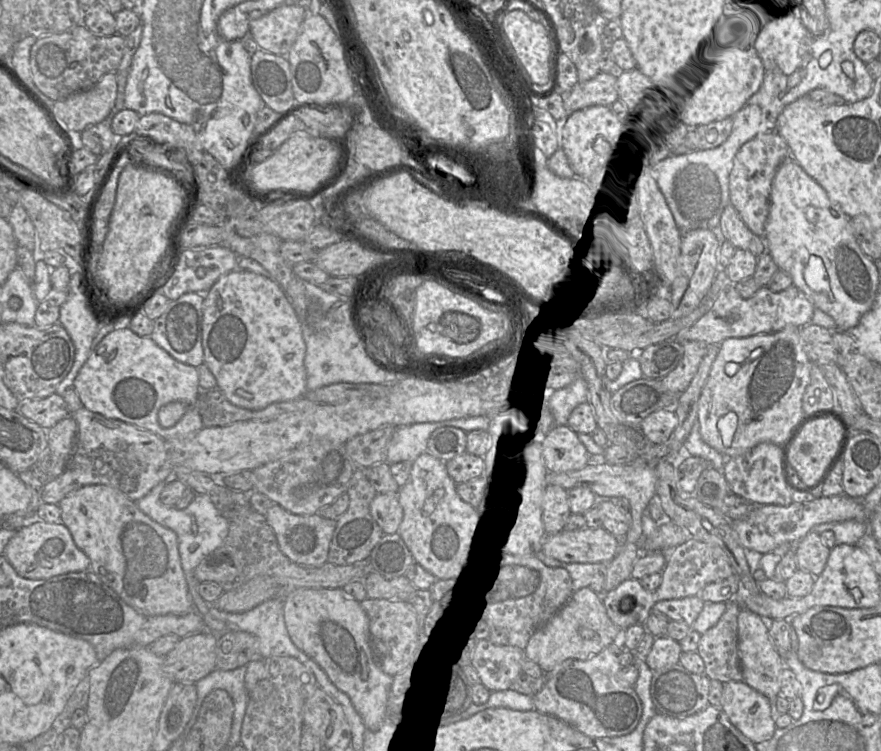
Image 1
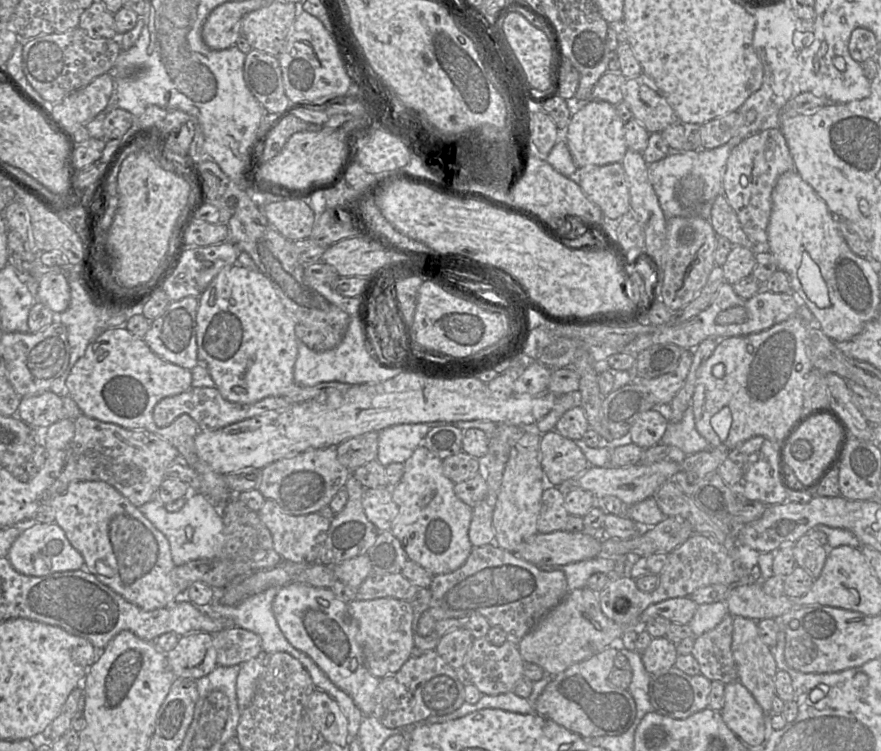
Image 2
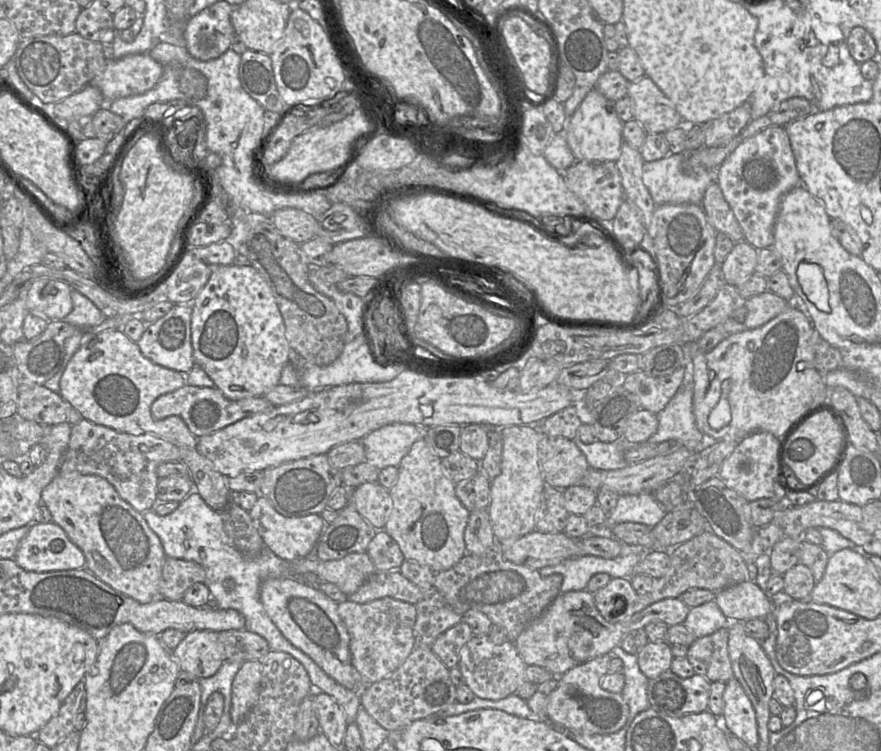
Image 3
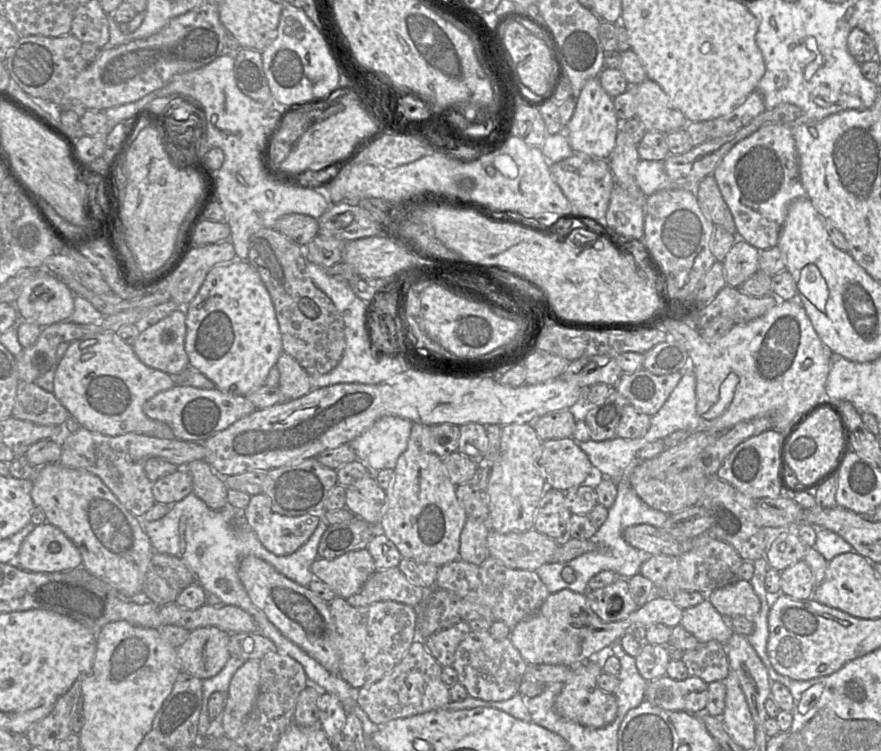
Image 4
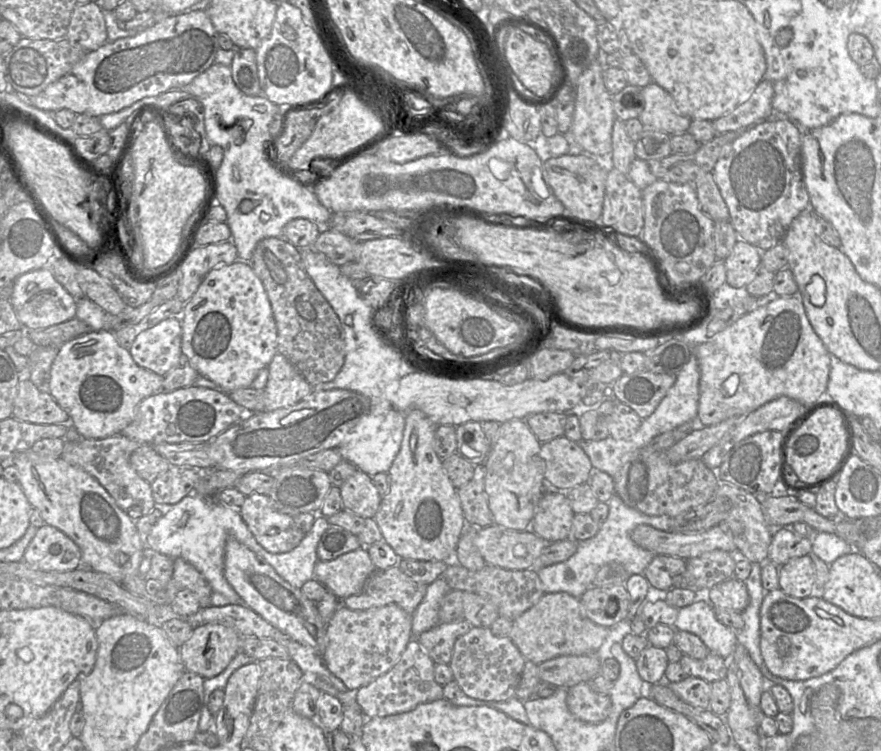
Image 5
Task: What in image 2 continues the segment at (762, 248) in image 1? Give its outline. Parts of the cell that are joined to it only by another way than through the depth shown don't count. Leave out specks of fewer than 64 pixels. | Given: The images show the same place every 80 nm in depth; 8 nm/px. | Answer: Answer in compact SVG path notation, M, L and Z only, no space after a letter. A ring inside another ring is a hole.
M723 194L718 195L711 208L709 221L713 227L713 230L717 234L717 236L722 236L727 238L733 246L743 246L749 249L758 250L759 248L765 247L757 247L745 234L743 231L741 224L737 218L735 211L727 202L725 196Z

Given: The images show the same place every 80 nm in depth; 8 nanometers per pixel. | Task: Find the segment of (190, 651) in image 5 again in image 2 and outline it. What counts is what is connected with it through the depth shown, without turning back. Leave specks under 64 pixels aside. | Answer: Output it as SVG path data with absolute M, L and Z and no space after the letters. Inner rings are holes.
M194 632L181 636L176 647L168 652L166 657L176 678L198 680L205 677L218 666L214 635L207 632Z

